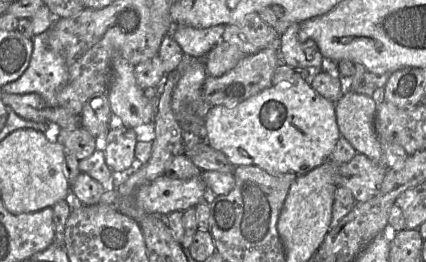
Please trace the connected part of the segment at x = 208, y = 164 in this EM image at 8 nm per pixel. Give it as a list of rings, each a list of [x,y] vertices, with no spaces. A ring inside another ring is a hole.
[[[184,132],[184,155],[187,156],[201,171],[220,171],[234,174],[235,166],[226,156],[214,150],[201,138]]]

